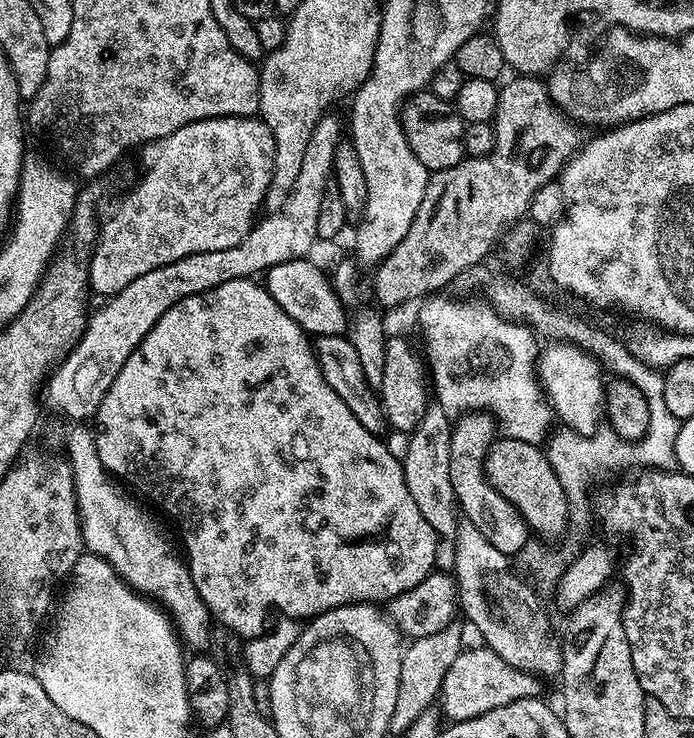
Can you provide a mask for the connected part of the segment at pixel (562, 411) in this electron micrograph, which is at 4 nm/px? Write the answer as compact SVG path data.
M551 341L537 353L537 377L555 417L565 427L584 435L592 435L604 416L603 367L595 355L571 341Z

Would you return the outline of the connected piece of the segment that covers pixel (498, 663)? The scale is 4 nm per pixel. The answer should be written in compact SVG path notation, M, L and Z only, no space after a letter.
M487 646L479 647L460 651L442 678L438 705L444 711L445 721L469 720L509 704L512 700L530 700L541 695L541 677L523 668L510 666L510 662L504 662Z

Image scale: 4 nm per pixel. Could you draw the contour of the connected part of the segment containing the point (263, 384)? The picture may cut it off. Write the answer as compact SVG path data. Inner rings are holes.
M249 278L247 280L222 282L222 286L214 286L210 290L194 294L190 298L182 298L182 302L170 306L170 310L166 310L166 314L162 314L162 318L158 318L156 325L140 339L140 345L130 354L130 358L126 358L122 370L118 370L118 378L114 378L110 390L106 390L106 394L98 406L94 423L96 423L96 428L94 427L96 449L98 450L98 458L102 462L102 466L106 471L112 473L117 480L135 489L137 493L145 492L154 503L160 504L161 510L166 515L173 516L176 519L176 524L180 527L181 534L184 535L182 548L186 553L186 563L190 574L194 578L194 586L198 590L202 602L208 607L209 613L223 627L234 630L242 638L259 636L261 632L265 631L266 625L269 623L268 611L271 608L276 612L280 612L276 614L284 618L313 618L322 614L324 611L328 611L334 607L340 607L343 604L387 602L393 600L398 594L402 594L406 590L418 586L418 582L426 579L436 568L438 531L436 532L435 526L424 517L424 512L420 509L419 502L416 501L419 499L406 486L401 457L397 453L395 456L380 441L381 437L377 433L366 430L366 426L362 426L362 422L358 422L358 418L354 418L354 410L350 410L350 406L346 406L346 402L342 398L338 398L338 394L334 394L334 390L326 382L326 378L316 361L313 349L310 347L309 333L305 332L303 328L300 328L298 322L294 322L294 318L290 318L290 314L286 314L286 310L282 310L282 306L278 306L278 302L274 302L274 298L270 298L270 294L264 289L263 283L257 282L255 279Z

